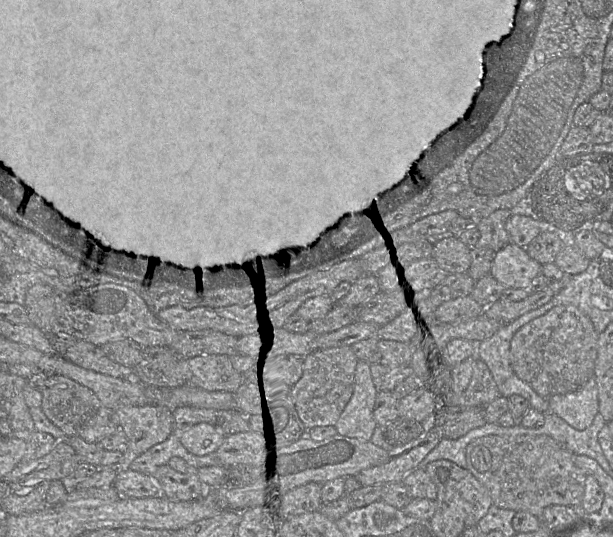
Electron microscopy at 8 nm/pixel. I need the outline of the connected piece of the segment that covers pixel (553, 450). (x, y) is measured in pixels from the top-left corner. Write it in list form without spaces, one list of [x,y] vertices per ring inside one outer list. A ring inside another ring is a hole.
[[[488,435],[467,445],[466,464],[488,490],[492,504],[538,516],[550,505],[581,505],[586,472],[575,465],[573,455],[547,435]]]

